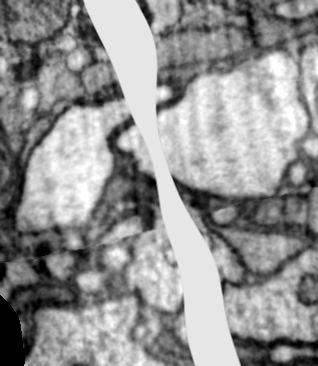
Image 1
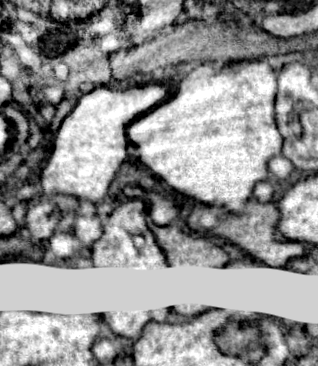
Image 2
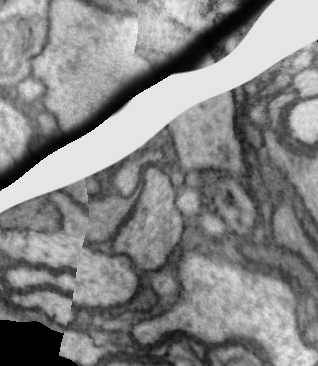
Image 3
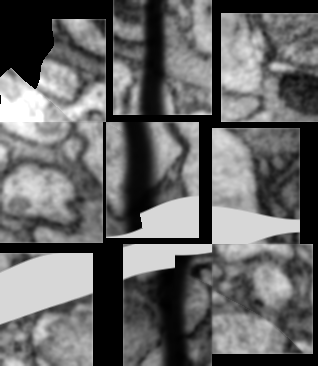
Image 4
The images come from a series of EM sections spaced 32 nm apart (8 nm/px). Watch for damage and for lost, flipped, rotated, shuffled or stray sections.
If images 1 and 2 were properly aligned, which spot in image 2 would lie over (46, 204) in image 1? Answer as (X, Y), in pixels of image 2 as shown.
(72, 170)

